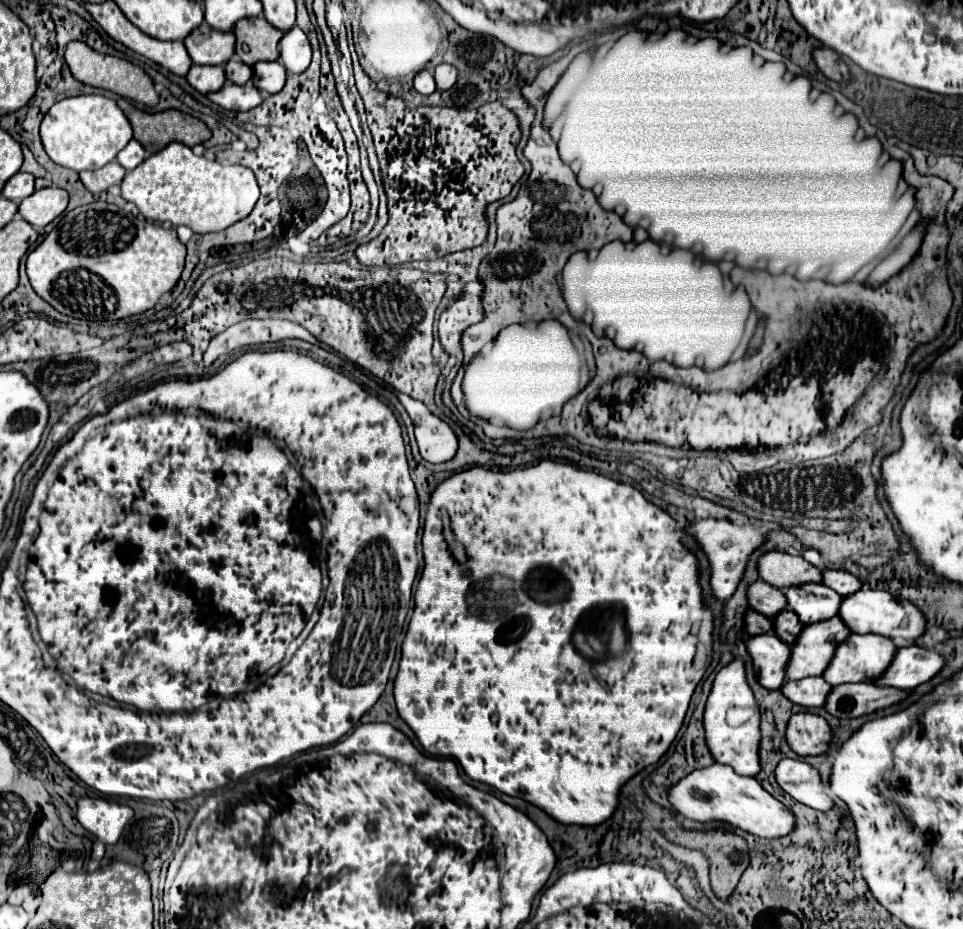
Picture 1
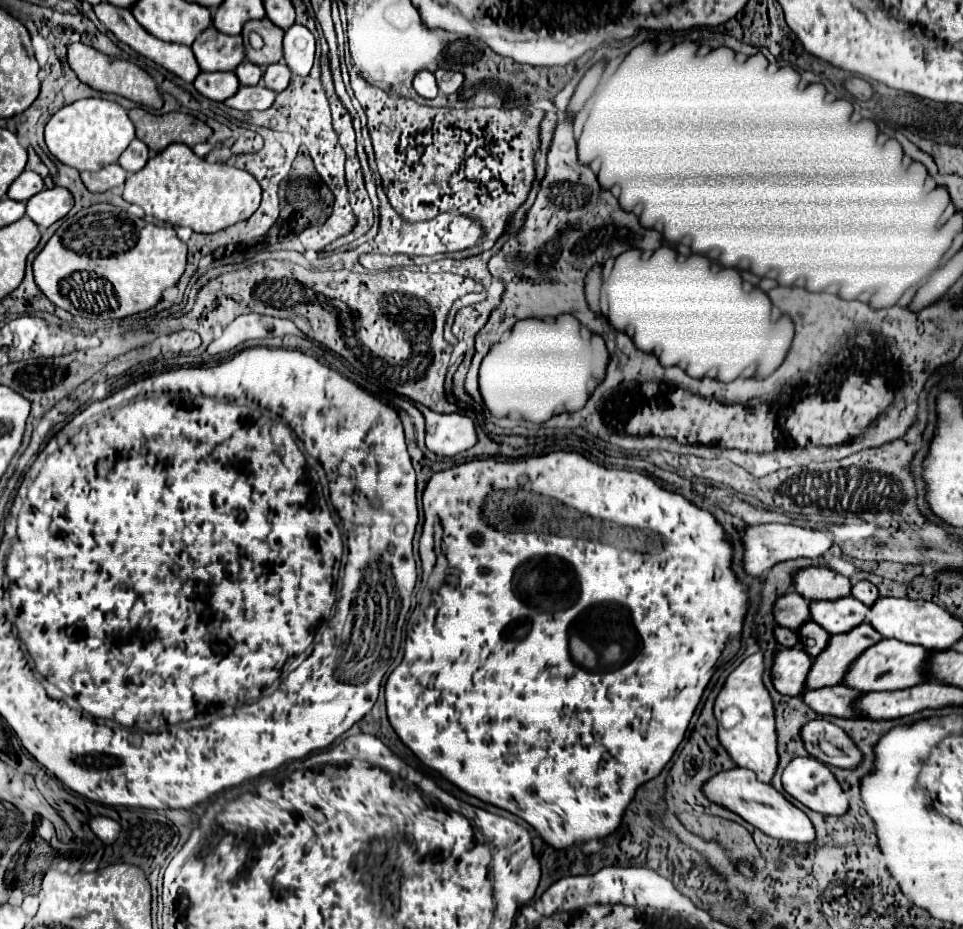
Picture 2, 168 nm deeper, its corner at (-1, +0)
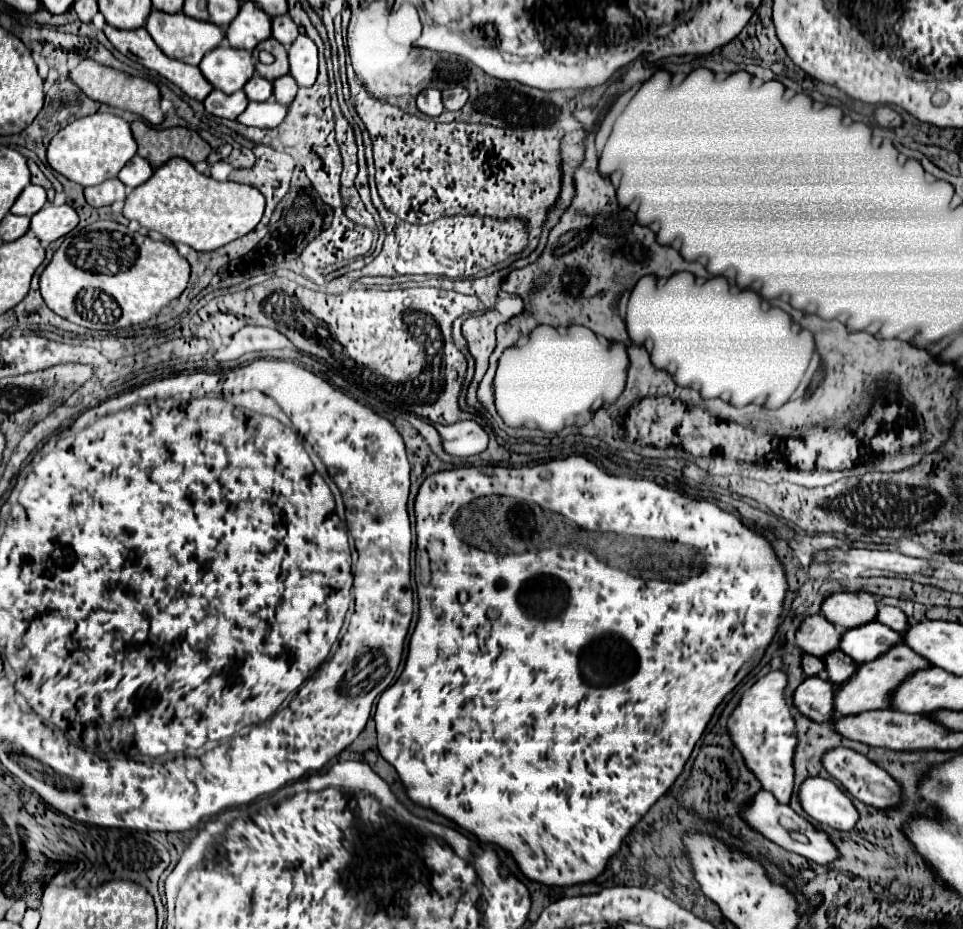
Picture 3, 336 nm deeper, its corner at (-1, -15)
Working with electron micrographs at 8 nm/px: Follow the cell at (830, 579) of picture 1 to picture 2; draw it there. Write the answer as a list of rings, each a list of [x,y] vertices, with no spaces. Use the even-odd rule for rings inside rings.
[[[858,580],[856,584],[852,584],[850,594],[852,594],[856,600],[864,602],[866,606],[868,606],[868,604],[874,604],[874,600],[878,598],[878,590],[876,590],[876,586],[870,584],[868,580]]]

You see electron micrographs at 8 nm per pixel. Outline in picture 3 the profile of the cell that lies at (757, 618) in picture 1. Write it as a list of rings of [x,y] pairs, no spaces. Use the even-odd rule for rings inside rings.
[[[802,655],[802,669],[808,677],[814,677],[818,673],[824,671],[824,661],[820,657],[812,657],[812,655]]]

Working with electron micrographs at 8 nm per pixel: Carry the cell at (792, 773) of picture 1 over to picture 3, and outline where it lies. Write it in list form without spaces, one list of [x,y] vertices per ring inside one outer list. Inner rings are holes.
[[[822,777],[806,779],[800,789],[800,801],[804,811],[818,823],[826,823],[840,831],[850,831],[858,823],[860,815],[852,799],[842,793],[832,781]]]

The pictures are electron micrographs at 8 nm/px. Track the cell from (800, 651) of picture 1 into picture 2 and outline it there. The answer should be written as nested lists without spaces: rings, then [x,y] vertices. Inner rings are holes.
[[[858,624],[844,634],[830,634],[826,648],[812,660],[812,666],[806,674],[806,688],[840,684],[844,668],[848,668],[848,664],[860,652],[864,652],[864,648],[876,644],[878,640],[882,640],[882,636],[868,624]]]

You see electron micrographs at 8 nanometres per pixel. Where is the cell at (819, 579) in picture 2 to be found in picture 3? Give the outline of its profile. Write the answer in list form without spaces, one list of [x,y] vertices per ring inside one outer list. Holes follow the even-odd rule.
[[[834,593],[822,603],[822,613],[840,631],[846,631],[876,621],[878,599],[870,593]]]

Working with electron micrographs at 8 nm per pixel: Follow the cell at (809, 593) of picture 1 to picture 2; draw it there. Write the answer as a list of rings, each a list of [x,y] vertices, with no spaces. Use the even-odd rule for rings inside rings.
[[[852,596],[838,600],[810,600],[810,616],[830,634],[848,632],[848,628],[866,622],[864,616],[868,616],[868,606]]]

